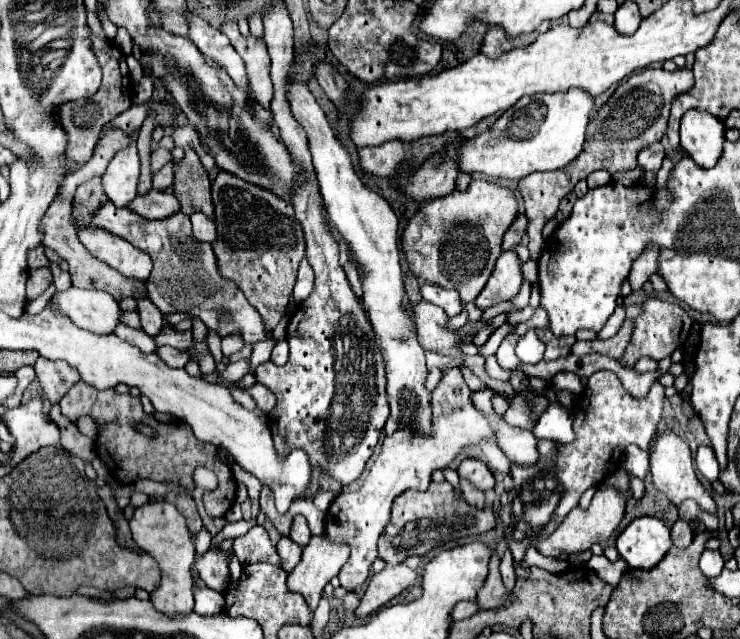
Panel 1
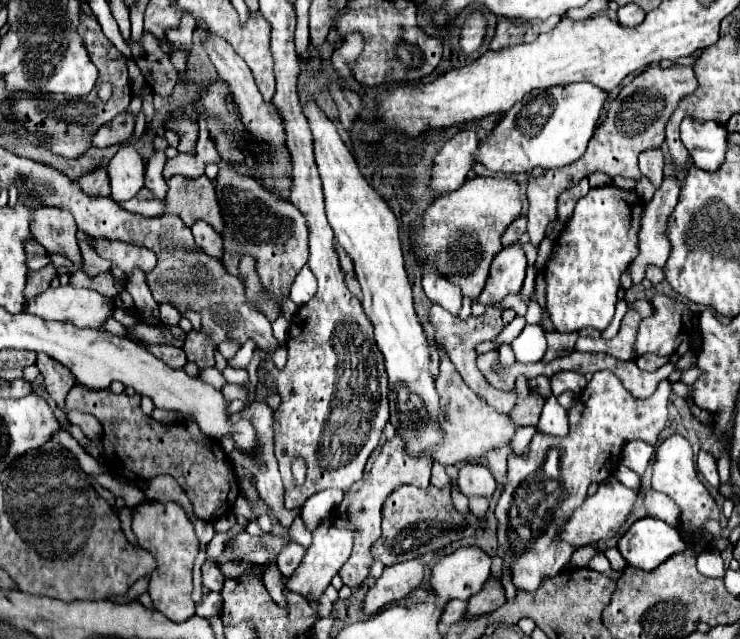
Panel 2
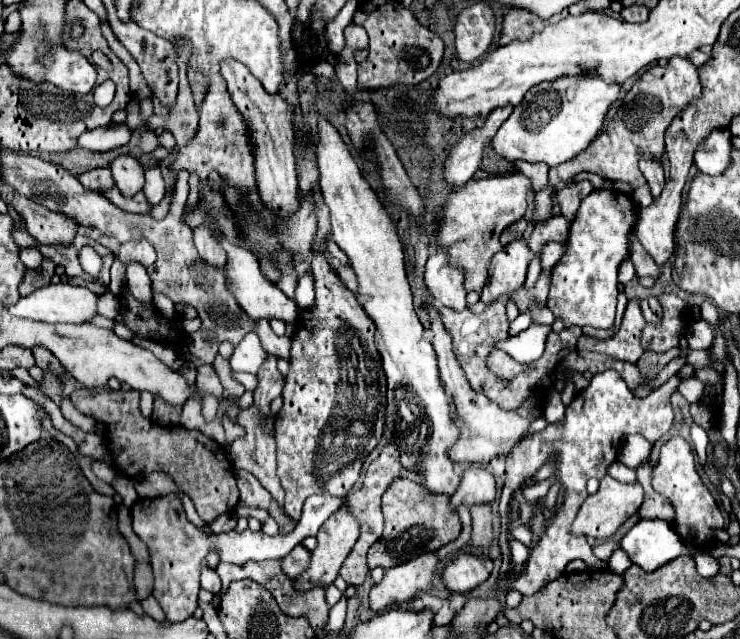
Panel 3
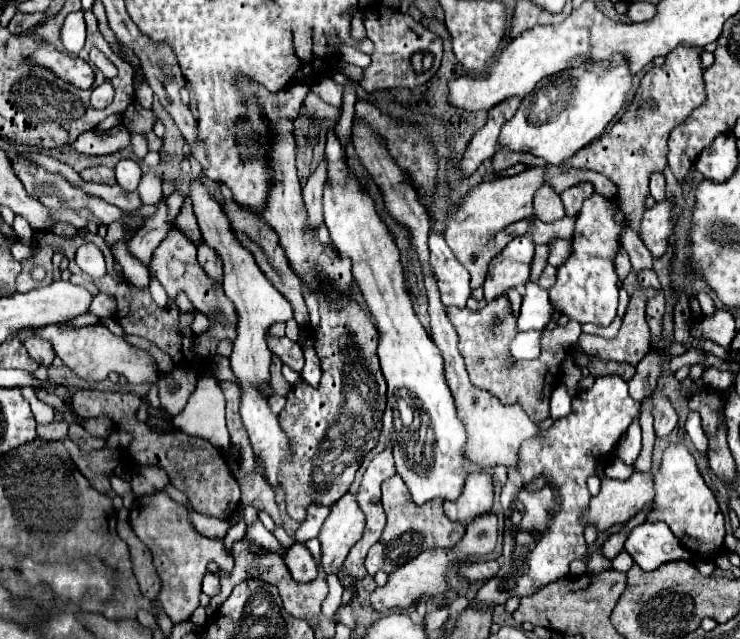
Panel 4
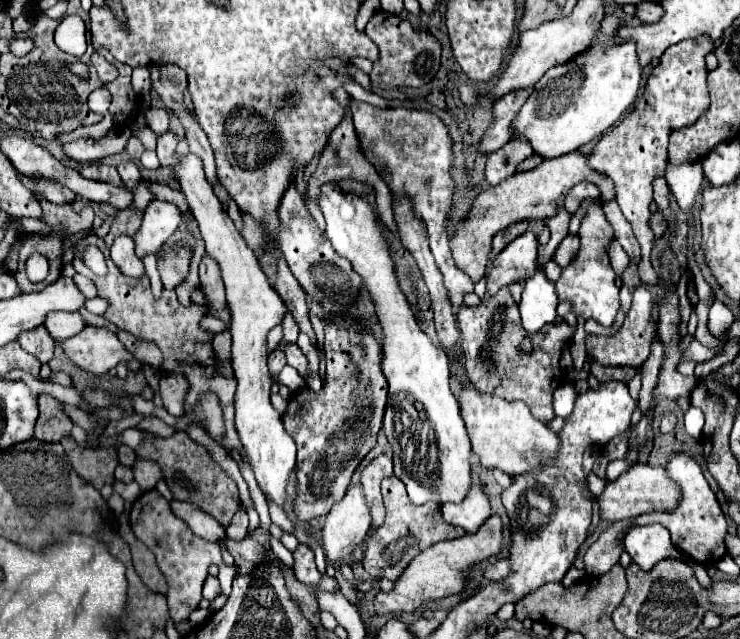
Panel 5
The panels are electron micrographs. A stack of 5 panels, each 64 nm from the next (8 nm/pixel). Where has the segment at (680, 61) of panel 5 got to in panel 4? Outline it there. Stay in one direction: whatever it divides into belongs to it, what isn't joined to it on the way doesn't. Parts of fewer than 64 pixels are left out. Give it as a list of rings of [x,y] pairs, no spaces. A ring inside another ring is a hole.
[[[680,44],[674,48],[662,66],[654,66],[640,82],[640,88],[612,128],[592,142],[588,148],[582,148],[566,164],[574,168],[588,168],[608,176],[618,188],[618,206],[624,212],[626,224],[640,236],[640,220],[646,212],[646,198],[650,196],[650,176],[652,172],[664,172],[666,168],[666,140],[672,128],[682,124],[700,104],[706,100],[704,92],[704,68],[702,56],[704,48]],[[648,268],[642,270],[642,272],[638,272],[638,282],[644,288],[660,288],[660,282],[658,282],[656,272],[654,270],[648,270]]]

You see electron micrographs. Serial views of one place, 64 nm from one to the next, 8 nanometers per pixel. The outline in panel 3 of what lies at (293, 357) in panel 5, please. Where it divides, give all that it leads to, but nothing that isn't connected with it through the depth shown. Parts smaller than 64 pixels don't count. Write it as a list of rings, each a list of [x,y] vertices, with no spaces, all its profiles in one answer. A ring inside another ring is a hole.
[[[260,320],[260,322],[256,324],[256,332],[258,332],[258,336],[260,336],[262,346],[264,346],[270,354],[274,354],[274,356],[278,356],[278,358],[290,362],[290,348],[292,348],[290,342],[292,342],[292,340],[290,340],[288,336],[276,336],[276,334],[272,332],[268,320]]]

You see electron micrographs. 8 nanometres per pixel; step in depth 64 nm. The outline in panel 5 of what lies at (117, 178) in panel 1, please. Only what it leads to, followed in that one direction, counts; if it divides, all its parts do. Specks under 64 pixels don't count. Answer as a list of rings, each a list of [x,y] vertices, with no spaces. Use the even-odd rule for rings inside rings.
[[[124,160],[124,162],[120,162],[118,164],[118,174],[120,174],[120,178],[124,180],[124,184],[126,186],[136,186],[136,182],[140,180],[140,170],[138,170],[138,166],[134,164],[134,162],[130,162],[130,160]]]

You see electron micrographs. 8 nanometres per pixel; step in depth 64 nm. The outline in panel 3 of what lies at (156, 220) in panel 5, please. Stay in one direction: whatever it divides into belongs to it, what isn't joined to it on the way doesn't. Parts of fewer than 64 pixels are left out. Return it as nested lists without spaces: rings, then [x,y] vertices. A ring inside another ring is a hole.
[[[148,240],[126,242],[120,246],[120,250],[114,256],[120,258],[124,264],[128,264],[132,260],[132,262],[140,262],[146,268],[156,262],[156,252],[152,250],[152,244]]]

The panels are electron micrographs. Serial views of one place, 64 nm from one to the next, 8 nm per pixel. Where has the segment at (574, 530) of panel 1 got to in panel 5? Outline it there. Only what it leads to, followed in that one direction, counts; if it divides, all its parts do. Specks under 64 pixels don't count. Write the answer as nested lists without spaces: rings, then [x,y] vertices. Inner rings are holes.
[[[636,464],[622,476],[618,476],[614,482],[608,482],[598,502],[600,502],[600,516],[608,522],[636,518],[642,514],[650,514],[654,510],[672,512],[680,502],[680,486],[674,484],[674,480],[668,476],[668,470],[664,466]]]

